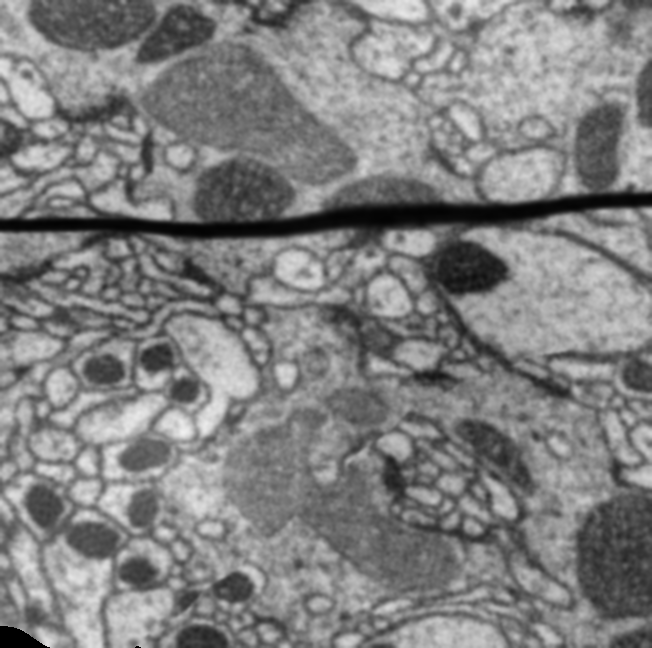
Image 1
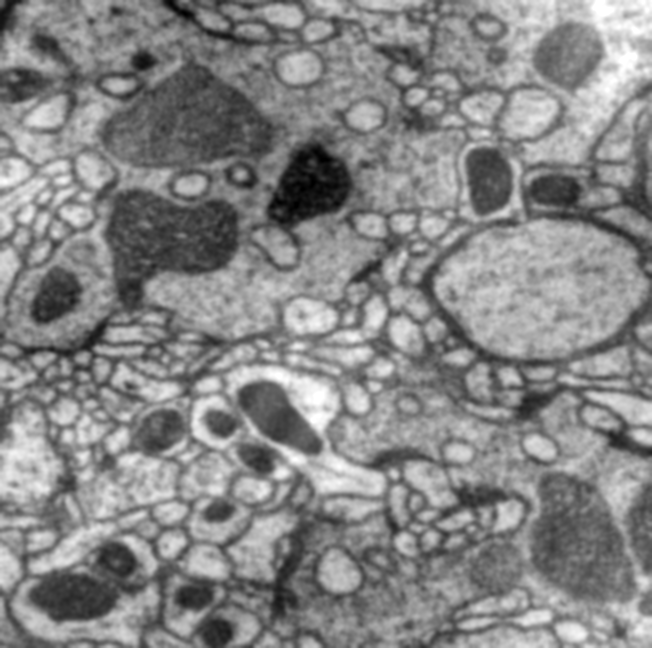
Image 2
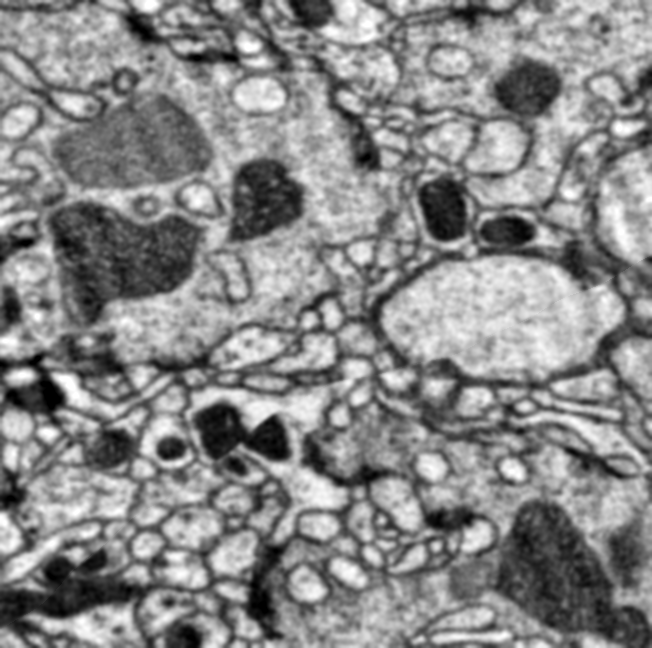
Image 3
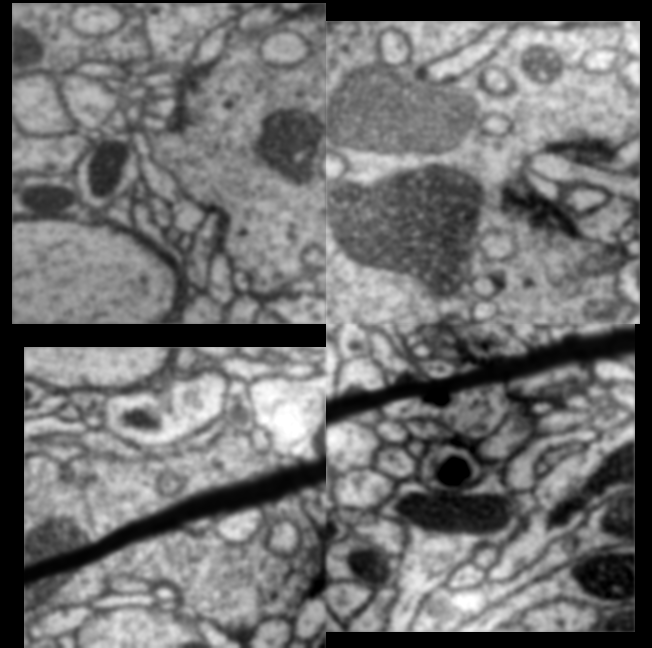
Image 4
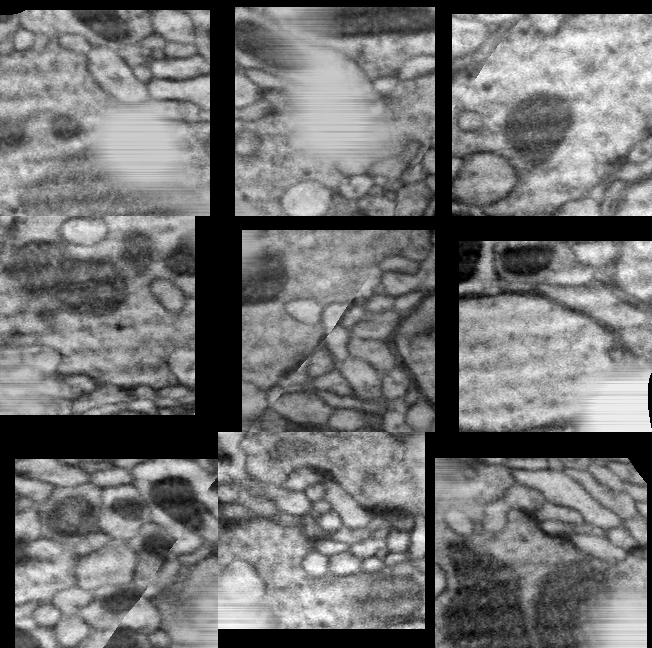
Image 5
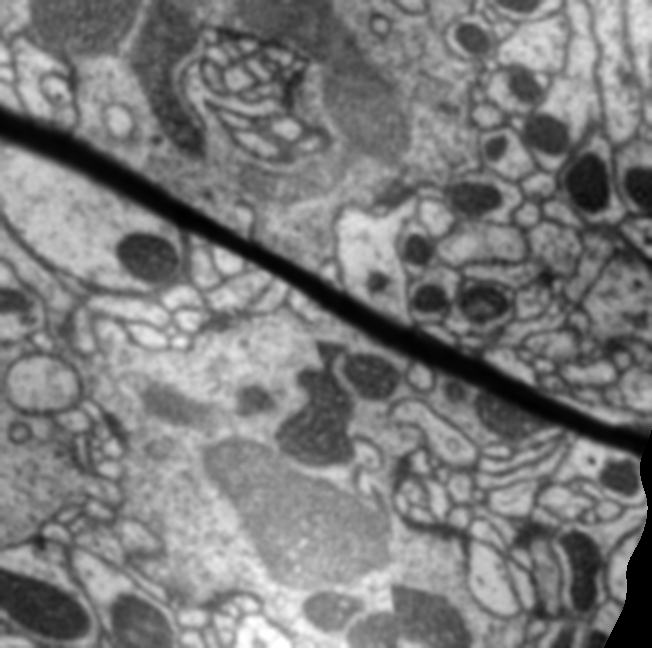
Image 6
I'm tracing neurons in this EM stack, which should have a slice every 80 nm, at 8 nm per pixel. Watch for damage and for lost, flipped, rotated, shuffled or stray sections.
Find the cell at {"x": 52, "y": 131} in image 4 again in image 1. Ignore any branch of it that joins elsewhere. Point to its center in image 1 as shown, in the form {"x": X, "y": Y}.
{"x": 517, "y": 180}

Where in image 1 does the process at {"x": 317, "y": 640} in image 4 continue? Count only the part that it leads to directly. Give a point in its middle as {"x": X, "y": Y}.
{"x": 200, "y": 645}

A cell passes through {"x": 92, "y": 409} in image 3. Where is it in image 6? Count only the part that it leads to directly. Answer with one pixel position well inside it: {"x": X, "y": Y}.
{"x": 501, "y": 363}

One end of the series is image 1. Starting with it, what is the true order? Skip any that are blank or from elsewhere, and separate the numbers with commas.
1, 6, 5, 2, 3, 4

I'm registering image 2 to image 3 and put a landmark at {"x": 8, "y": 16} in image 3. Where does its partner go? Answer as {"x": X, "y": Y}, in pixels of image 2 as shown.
{"x": 44, "y": 0}

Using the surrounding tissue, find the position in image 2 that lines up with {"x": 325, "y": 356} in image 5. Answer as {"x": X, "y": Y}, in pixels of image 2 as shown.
{"x": 366, "y": 305}

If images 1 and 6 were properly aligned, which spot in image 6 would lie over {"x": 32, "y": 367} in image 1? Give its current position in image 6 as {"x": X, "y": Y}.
{"x": 559, "y": 322}

